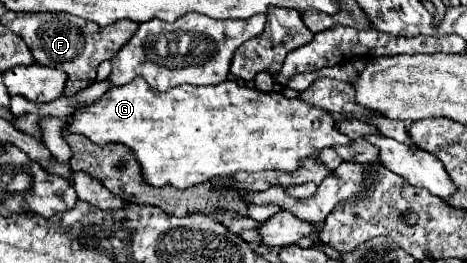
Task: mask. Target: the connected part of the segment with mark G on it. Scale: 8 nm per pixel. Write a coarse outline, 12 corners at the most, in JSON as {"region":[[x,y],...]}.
{"region":[[142,77],[68,131],[148,185],[292,173],[350,145],[328,111],[224,81]]}

